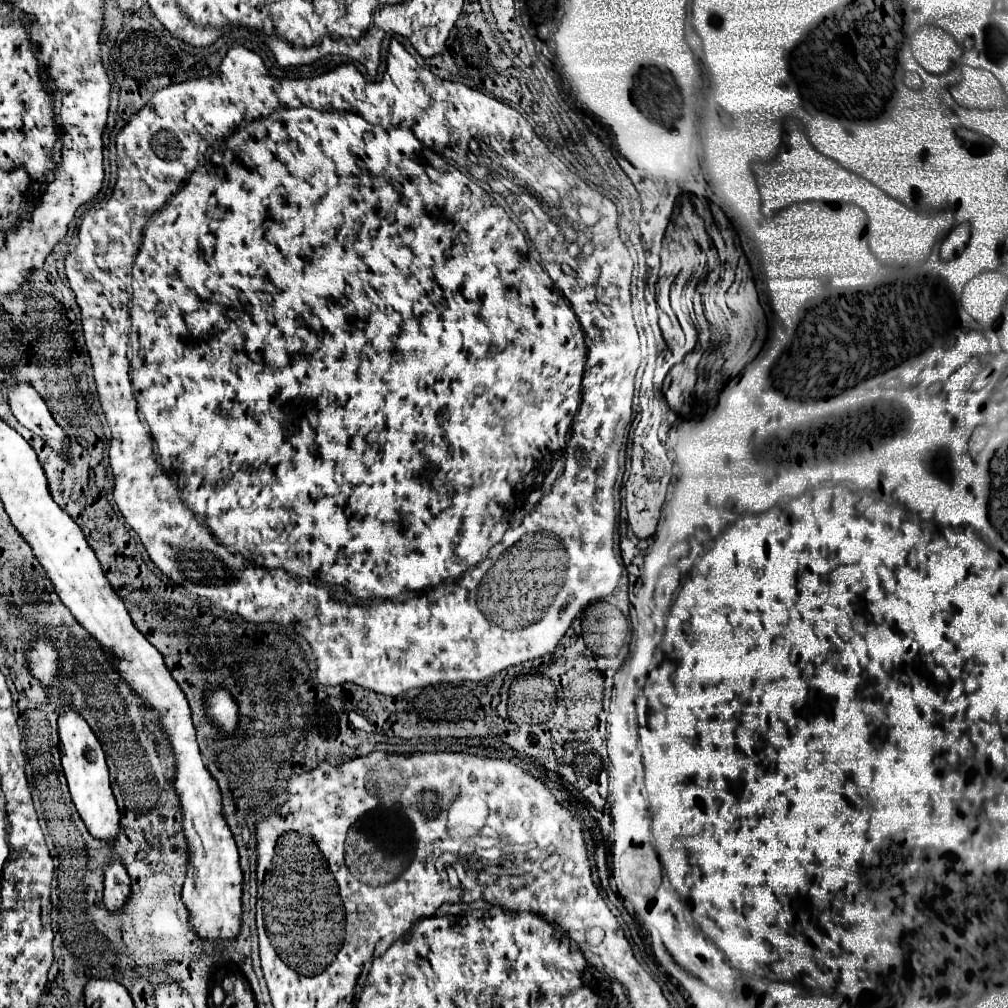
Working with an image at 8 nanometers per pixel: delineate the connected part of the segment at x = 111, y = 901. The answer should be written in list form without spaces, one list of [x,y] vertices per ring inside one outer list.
[[[119,861],[109,863],[105,867],[105,895],[103,895],[105,907],[117,913],[123,909],[129,897],[131,897],[131,885],[129,885],[127,871]]]

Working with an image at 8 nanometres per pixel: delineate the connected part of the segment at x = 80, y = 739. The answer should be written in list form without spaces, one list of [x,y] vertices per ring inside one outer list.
[[[69,707],[61,709],[59,717],[59,751],[61,751],[61,761],[63,761],[63,773],[69,783],[71,799],[87,827],[87,831],[105,843],[113,843],[117,833],[119,833],[119,809],[115,803],[115,797],[109,787],[109,771],[105,763],[105,755],[101,749],[99,739],[95,733],[89,729],[89,725],[79,717],[79,713],[71,711]]]

